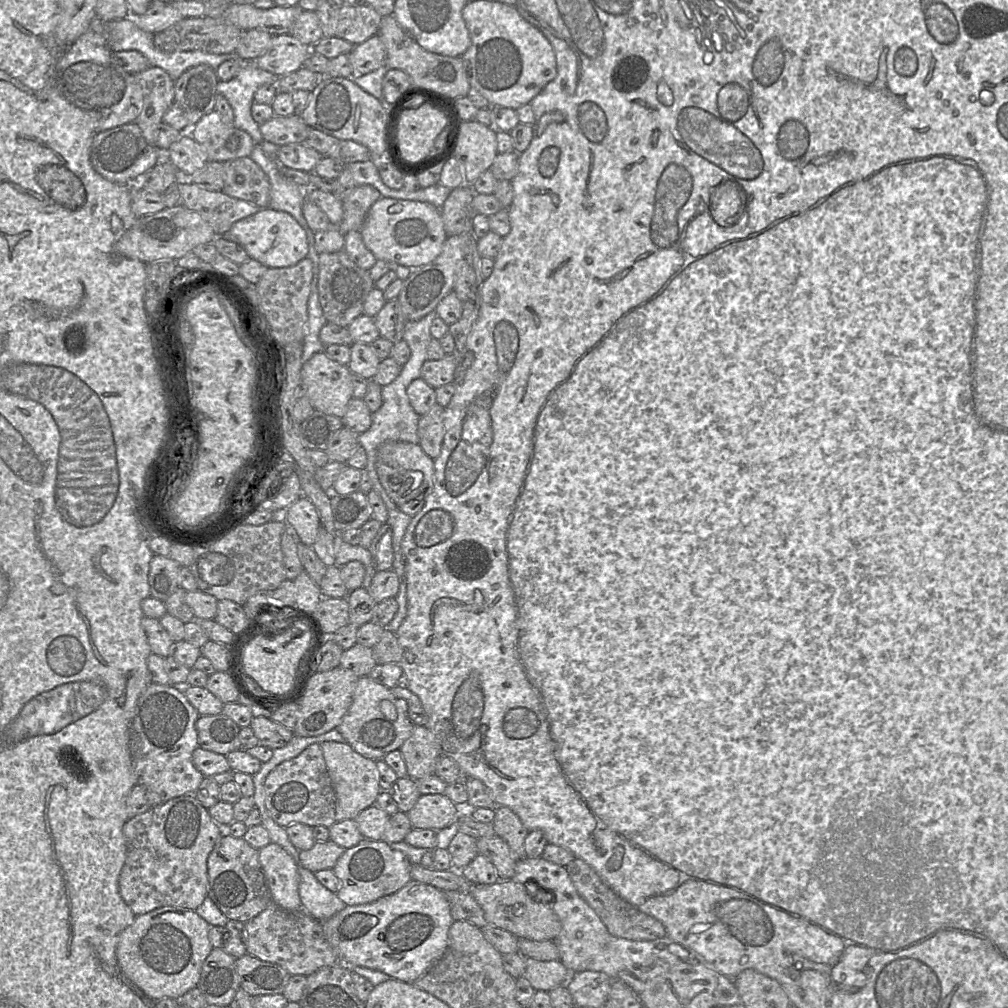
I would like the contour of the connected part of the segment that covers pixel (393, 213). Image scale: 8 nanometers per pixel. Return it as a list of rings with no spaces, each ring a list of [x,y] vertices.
[[[381,197],[369,209],[360,233],[377,260],[415,268],[435,260],[447,239],[440,209],[420,201]]]

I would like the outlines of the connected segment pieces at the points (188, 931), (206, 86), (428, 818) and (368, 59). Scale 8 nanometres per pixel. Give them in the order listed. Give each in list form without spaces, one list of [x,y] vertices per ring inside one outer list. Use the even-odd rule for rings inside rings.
[[[163,906],[136,915],[133,923],[119,936],[116,947],[118,966],[124,976],[150,998],[156,1001],[162,998],[179,999],[198,985],[202,964],[213,948],[209,928],[210,925],[195,910],[183,907]]]
[[[206,64],[186,70],[175,81],[174,104],[185,113],[189,129],[215,109],[219,81],[215,69]]]
[[[444,794],[421,795],[407,812],[412,829],[443,830],[456,827],[462,808]]]
[[[379,35],[357,44],[349,53],[354,75],[364,75],[386,65],[386,47]]]

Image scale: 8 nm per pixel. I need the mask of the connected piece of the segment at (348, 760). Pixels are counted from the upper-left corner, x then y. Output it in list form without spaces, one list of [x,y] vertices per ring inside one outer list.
[[[326,741],[320,747],[336,794],[335,819],[355,820],[364,809],[375,805],[381,792],[377,760],[360,755],[348,743]]]

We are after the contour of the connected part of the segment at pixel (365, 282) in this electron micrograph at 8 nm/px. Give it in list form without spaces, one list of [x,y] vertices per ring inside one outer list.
[[[344,250],[318,255],[318,297],[327,322],[347,327],[354,318],[363,314],[363,304],[369,292],[375,287],[369,271],[360,268]]]

